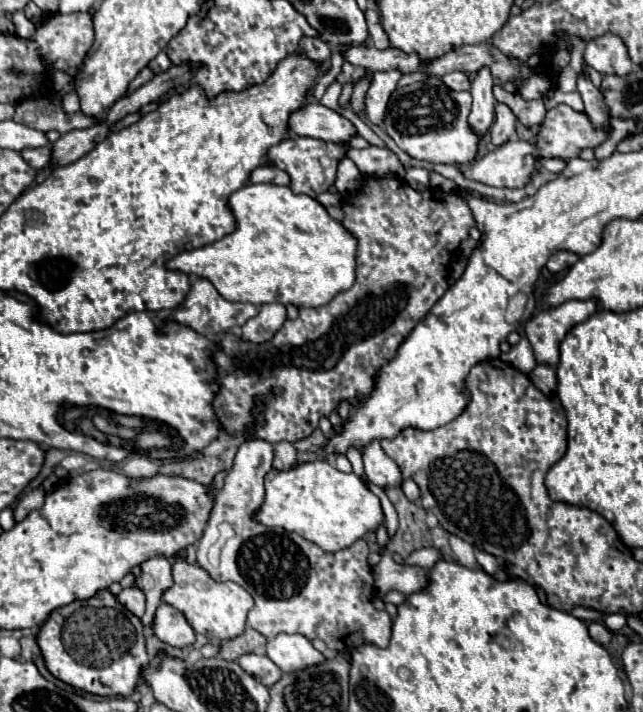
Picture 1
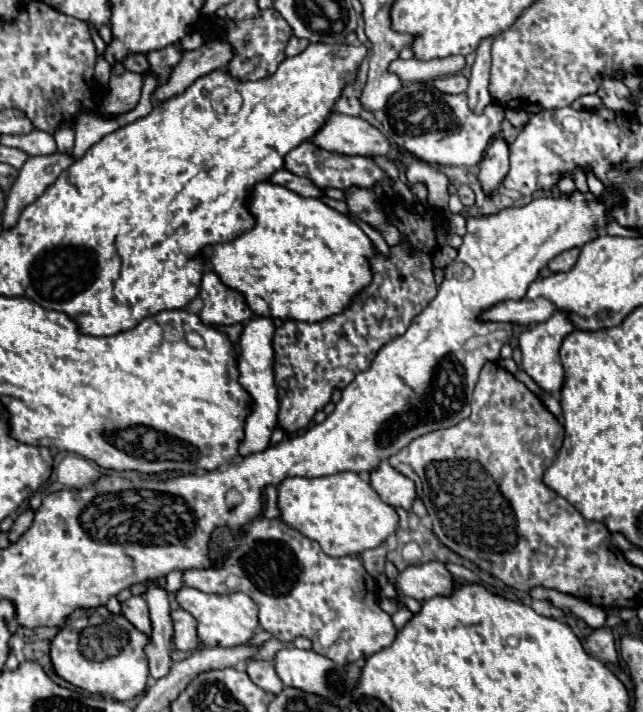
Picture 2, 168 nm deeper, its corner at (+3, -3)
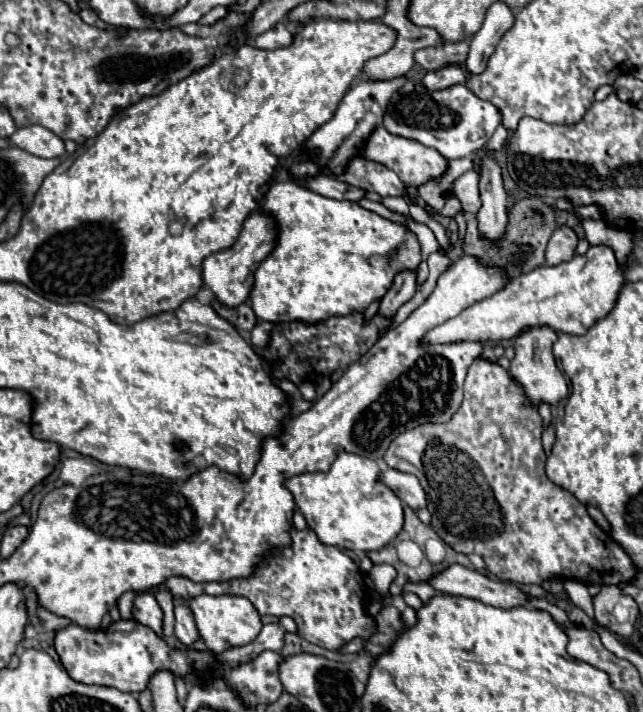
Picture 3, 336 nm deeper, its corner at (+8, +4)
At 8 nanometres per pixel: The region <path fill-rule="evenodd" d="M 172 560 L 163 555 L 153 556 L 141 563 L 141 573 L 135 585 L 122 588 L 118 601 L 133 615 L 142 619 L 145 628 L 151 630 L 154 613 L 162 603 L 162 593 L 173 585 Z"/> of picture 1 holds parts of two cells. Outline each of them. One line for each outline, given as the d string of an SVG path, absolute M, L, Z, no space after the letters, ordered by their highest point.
M163 555L146 559L141 563L141 573L135 579L135 585L146 596L146 610L142 624L149 630L152 628L154 613L162 603L162 593L173 585L172 562Z
M136 585L122 588L117 594L117 599L125 608L129 609L133 615L136 615L139 619L143 618L146 610L146 596Z

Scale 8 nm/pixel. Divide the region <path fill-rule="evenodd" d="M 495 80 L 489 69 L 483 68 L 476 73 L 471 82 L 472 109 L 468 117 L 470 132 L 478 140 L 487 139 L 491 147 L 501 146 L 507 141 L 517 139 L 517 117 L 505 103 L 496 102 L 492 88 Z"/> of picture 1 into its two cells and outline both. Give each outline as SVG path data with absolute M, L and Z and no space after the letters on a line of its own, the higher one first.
M483 68L476 73L471 82L472 109L468 117L470 132L478 140L487 139L489 129L495 121L496 100L492 88L495 80L489 69Z
M496 102L495 121L488 132L488 141L490 137L493 141L493 144L489 142L491 147L501 146L507 141L517 139L516 123L518 123L518 119L513 114L512 109L505 103Z

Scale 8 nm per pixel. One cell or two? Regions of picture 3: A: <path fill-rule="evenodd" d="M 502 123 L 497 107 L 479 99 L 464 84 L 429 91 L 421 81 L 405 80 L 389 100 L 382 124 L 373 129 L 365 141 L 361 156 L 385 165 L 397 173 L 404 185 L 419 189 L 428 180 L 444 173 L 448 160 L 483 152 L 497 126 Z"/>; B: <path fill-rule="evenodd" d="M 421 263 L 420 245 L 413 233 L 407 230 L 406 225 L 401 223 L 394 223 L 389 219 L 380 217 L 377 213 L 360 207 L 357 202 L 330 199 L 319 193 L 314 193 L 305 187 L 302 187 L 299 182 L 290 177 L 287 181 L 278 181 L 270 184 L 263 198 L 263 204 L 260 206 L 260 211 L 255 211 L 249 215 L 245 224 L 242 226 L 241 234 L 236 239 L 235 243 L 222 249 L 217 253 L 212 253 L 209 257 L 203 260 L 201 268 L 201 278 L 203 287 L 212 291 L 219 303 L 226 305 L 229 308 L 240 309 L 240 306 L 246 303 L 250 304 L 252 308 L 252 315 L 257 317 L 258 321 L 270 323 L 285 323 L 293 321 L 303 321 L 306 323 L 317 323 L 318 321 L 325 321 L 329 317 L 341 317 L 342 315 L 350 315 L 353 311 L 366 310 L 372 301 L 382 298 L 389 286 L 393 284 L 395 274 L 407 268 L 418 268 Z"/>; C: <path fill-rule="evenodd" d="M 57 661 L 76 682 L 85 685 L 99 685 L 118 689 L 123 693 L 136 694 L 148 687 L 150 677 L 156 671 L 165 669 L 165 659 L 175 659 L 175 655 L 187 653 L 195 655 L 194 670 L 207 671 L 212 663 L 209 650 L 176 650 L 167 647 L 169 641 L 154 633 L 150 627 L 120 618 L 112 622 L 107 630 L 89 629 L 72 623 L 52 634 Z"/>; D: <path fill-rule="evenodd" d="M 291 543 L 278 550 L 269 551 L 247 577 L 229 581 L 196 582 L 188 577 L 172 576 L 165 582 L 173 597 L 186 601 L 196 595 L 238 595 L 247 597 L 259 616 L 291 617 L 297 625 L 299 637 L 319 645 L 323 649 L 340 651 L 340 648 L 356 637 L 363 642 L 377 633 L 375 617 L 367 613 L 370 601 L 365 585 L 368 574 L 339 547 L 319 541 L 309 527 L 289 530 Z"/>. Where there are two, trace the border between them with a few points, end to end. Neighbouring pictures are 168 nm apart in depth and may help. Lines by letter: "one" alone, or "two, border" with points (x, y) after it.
A: two, border (381, 124), (393, 134), (412, 138), (427, 146), (431, 146), (447, 160)
B: two, border (259, 211), (273, 222), (275, 235), (271, 250), (256, 266), (248, 292), (248, 302)
C: one
D: one

